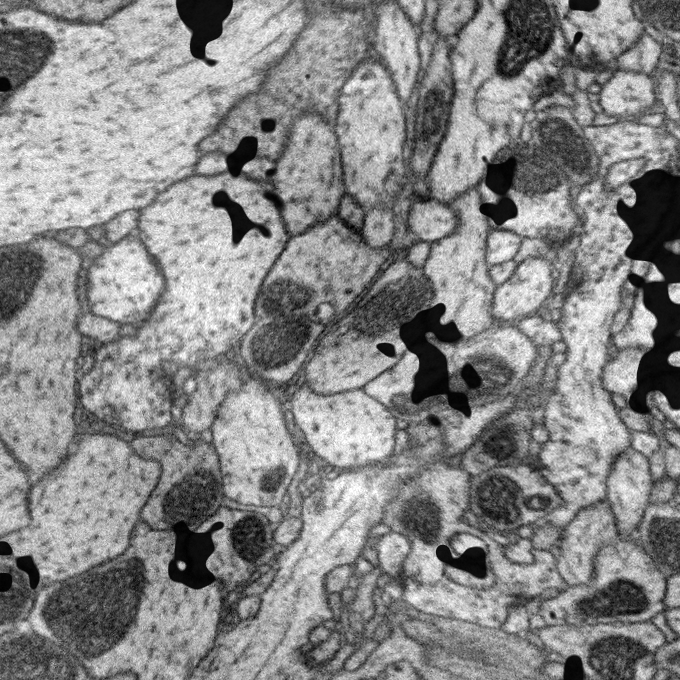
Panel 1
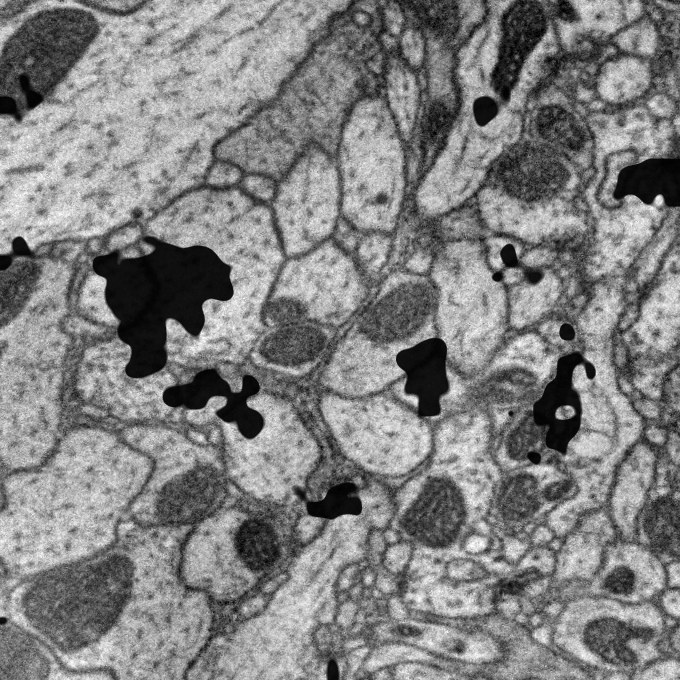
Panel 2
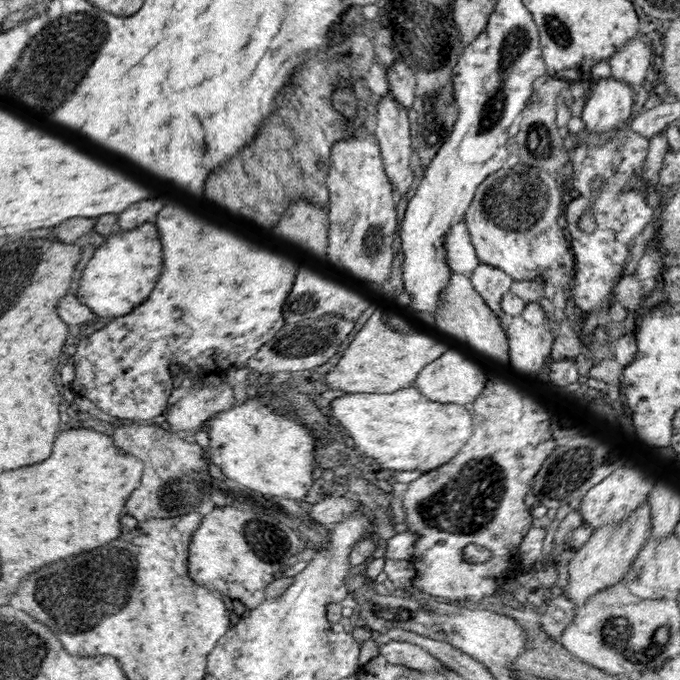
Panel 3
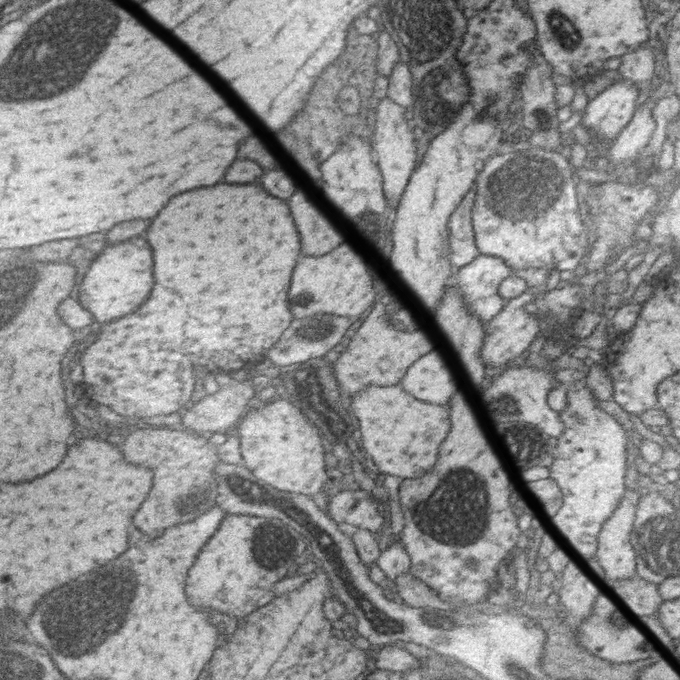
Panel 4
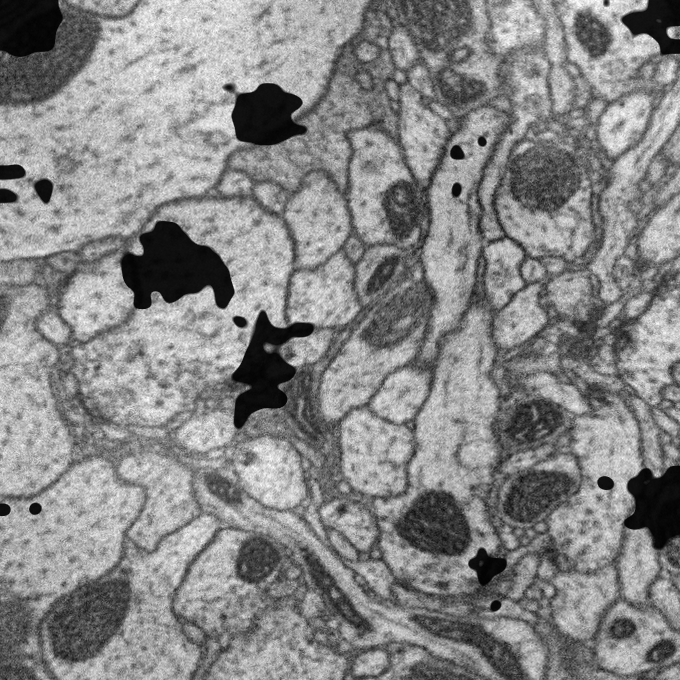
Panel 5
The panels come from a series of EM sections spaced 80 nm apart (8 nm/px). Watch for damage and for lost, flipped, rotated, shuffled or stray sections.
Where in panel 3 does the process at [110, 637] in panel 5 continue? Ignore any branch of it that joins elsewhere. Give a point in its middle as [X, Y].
[135, 602]

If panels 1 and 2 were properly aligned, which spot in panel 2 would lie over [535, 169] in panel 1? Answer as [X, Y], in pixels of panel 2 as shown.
[534, 169]

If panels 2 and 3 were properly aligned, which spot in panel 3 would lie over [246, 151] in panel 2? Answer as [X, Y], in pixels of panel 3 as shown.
[232, 182]

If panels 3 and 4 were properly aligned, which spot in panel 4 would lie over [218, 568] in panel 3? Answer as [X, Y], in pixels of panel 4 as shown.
[216, 573]

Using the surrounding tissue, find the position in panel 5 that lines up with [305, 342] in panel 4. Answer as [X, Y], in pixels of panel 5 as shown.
[296, 354]

